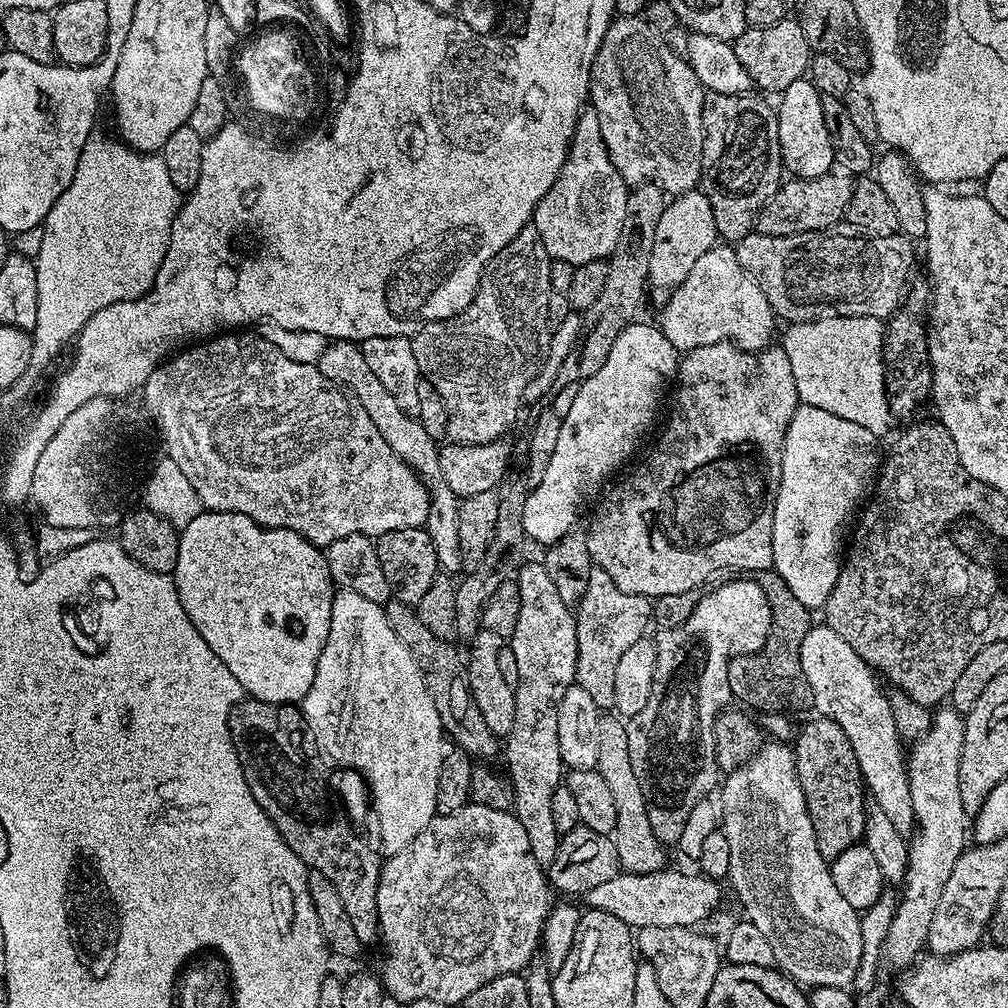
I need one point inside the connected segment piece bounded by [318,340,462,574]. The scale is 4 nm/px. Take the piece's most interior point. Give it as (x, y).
(341, 362)

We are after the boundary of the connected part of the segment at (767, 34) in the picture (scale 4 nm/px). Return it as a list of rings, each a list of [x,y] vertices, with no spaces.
[[[785,18],[765,28],[750,26],[735,40],[734,47],[738,54],[738,62],[746,66],[746,74],[750,74],[757,89],[765,88],[768,92],[779,94],[786,90],[786,86],[790,86],[790,82],[805,79],[810,49],[806,42],[806,34],[802,34],[799,19]]]

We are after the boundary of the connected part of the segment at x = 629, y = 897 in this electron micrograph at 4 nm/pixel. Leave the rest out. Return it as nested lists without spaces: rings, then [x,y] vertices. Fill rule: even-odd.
[[[621,871],[610,882],[602,882],[602,886],[594,886],[586,894],[588,908],[597,908],[606,914],[614,914],[614,918],[622,918],[629,928],[639,930],[641,928],[692,928],[699,920],[704,920],[720,904],[720,887],[717,881],[708,879],[703,874],[691,876],[688,872],[647,872],[646,874],[634,874]]]

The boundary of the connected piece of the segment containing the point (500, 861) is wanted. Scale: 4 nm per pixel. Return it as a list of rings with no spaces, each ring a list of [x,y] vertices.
[[[470,802],[460,812],[445,816],[438,814],[430,821],[428,828],[422,830],[418,838],[414,838],[414,842],[410,842],[401,852],[391,853],[383,861],[380,870],[376,905],[380,915],[380,940],[385,952],[384,972],[382,971],[385,993],[395,998],[401,1006],[410,1006],[415,1000],[433,1000],[442,1002],[445,1006],[460,1006],[464,999],[474,994],[474,990],[478,990],[478,986],[486,986],[486,982],[511,972],[519,973],[522,966],[531,964],[537,955],[544,920],[554,907],[552,896],[554,897],[554,889],[548,883],[545,869],[534,858],[530,850],[530,838],[526,838],[522,822],[518,822],[512,812],[490,810],[490,806],[478,806]]]

